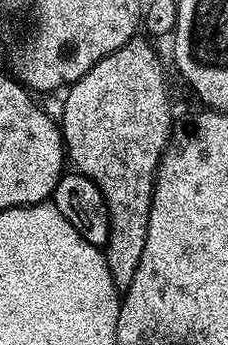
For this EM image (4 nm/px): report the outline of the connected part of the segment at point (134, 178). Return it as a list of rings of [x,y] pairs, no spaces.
[[[132,40],[126,43],[125,46],[118,48],[117,51],[103,56],[77,82],[68,87],[66,94],[69,95],[65,98],[65,107],[61,110],[61,118],[59,117],[61,137],[65,140],[65,152],[72,169],[76,173],[87,176],[87,180],[91,180],[95,184],[95,188],[99,188],[99,192],[107,204],[107,212],[109,213],[109,239],[105,247],[103,247],[103,253],[107,260],[107,268],[111,272],[111,280],[115,280],[118,291],[121,292],[128,288],[131,280],[135,280],[135,268],[139,268],[139,260],[143,256],[143,244],[147,244],[147,216],[151,212],[153,179],[161,163],[165,145],[169,143],[169,137],[173,135],[175,129],[175,121],[173,122],[172,114],[173,106],[169,103],[169,82],[165,79],[165,66],[161,63],[160,56],[148,46],[148,44],[150,45],[148,41],[145,41],[146,43],[139,41]]]

